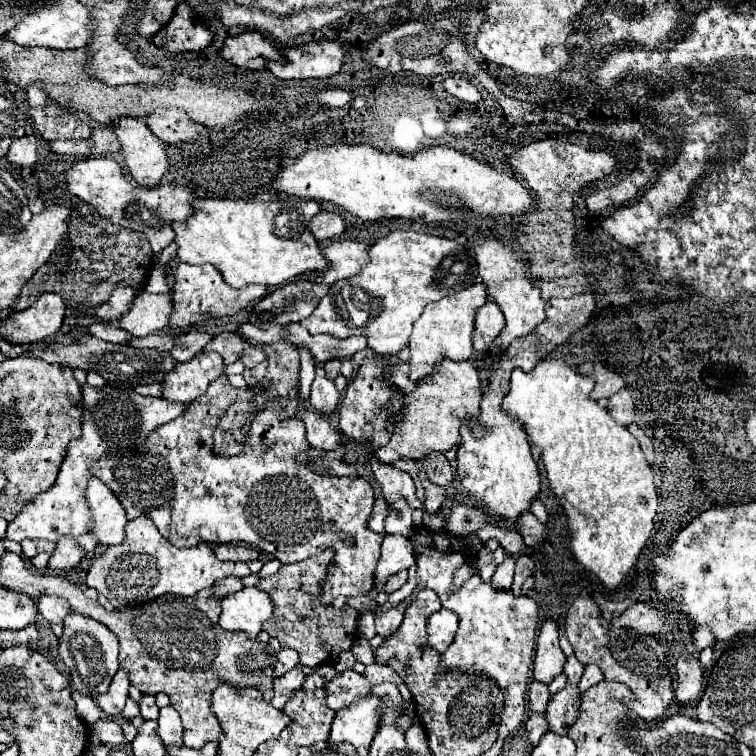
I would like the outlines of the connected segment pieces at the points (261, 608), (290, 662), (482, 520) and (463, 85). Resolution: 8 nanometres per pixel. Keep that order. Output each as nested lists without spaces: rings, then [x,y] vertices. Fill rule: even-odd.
[[[243,588],[221,600],[219,624],[223,630],[243,630],[257,636],[263,624],[273,616],[273,602],[269,594],[257,588]]]
[[[281,648],[277,652],[277,664],[275,664],[275,676],[283,676],[287,670],[295,668],[299,664],[299,656],[291,648]]]
[[[453,504],[451,514],[449,514],[449,522],[447,522],[447,530],[453,536],[465,536],[485,524],[489,524],[489,518],[481,510],[471,508],[471,506],[463,506],[463,504]]]
[[[451,76],[451,78],[447,78],[447,80],[443,82],[443,86],[445,86],[445,90],[447,90],[449,94],[453,94],[455,98],[459,98],[459,100],[463,100],[463,102],[477,104],[477,102],[481,100],[479,90],[477,90],[471,82],[467,82],[467,80],[459,78],[459,76]]]

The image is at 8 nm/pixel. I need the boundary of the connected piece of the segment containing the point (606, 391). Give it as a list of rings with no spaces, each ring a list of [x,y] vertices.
[[[595,364],[591,370],[585,370],[585,368],[579,368],[579,370],[587,372],[595,378],[595,390],[591,392],[593,400],[605,400],[605,398],[613,396],[617,390],[625,388],[625,380],[617,372],[605,368],[601,364]]]

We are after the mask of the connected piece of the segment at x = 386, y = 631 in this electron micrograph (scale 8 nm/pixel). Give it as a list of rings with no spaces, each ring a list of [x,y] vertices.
[[[409,598],[399,602],[397,606],[385,610],[385,612],[375,612],[375,627],[377,634],[381,636],[389,636],[393,634],[401,622],[403,622],[403,614],[405,614],[405,608],[409,606]]]

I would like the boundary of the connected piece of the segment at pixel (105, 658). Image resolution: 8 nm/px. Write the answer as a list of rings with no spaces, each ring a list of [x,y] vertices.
[[[71,612],[65,618],[65,632],[59,638],[59,656],[69,668],[69,678],[77,692],[89,694],[91,698],[105,694],[119,666],[117,650],[119,650],[117,636],[109,628],[105,628],[101,622],[89,616],[83,616],[79,612]]]

